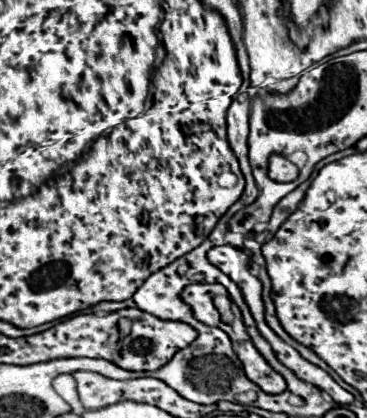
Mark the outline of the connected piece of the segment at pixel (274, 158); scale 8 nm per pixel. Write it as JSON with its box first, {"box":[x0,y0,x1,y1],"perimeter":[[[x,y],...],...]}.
{"box":[268,154,298,182],"perimeter":[[[272,154],[268,160],[268,176],[276,182],[292,182],[298,176],[298,168],[288,158]]]}

